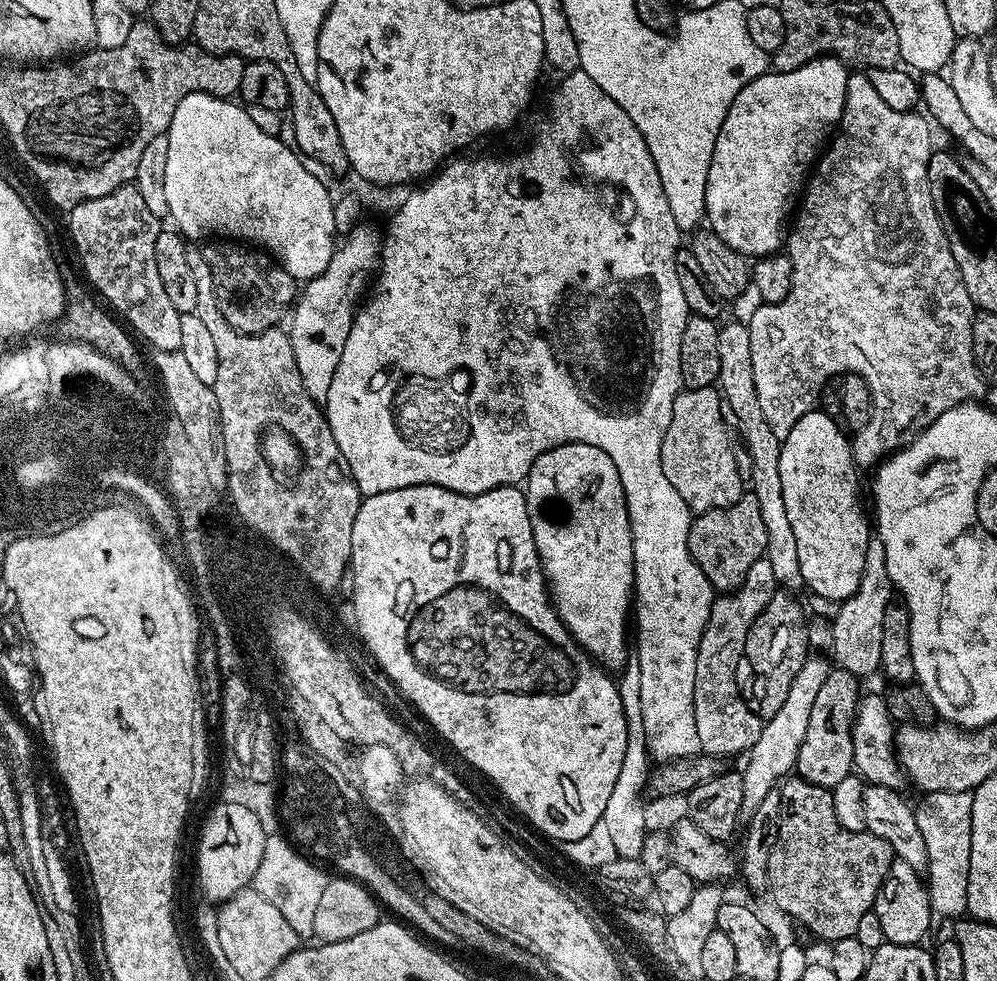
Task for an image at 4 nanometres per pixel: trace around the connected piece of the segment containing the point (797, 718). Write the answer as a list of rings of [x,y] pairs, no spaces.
[[[809,655],[806,662],[802,662],[802,670],[790,682],[790,690],[786,693],[786,702],[778,714],[767,717],[763,721],[758,742],[754,742],[752,751],[747,753],[749,764],[742,768],[742,810],[741,817],[750,818],[754,810],[766,798],[766,794],[777,791],[778,785],[795,769],[798,749],[806,738],[806,725],[810,722],[810,706],[814,706],[814,698],[822,691],[822,682],[826,682],[830,671],[822,657]]]

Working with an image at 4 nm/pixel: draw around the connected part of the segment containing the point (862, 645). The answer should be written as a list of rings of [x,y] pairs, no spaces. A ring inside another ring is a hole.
[[[878,538],[869,539],[862,582],[858,586],[856,593],[837,607],[840,609],[837,610],[836,621],[832,624],[832,652],[836,655],[835,663],[858,678],[865,678],[864,676],[868,676],[872,671],[875,670],[876,672],[880,668],[880,659],[882,658],[882,614],[885,613],[893,592],[892,583],[886,574],[886,550]]]

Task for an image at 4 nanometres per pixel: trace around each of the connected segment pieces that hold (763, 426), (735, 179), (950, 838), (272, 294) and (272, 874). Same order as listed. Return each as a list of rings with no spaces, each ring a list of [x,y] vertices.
[[[735,318],[729,324],[721,323],[718,334],[718,362],[720,379],[718,391],[723,400],[730,402],[737,419],[739,438],[751,457],[754,476],[750,483],[751,495],[758,498],[758,510],[762,510],[762,522],[766,525],[768,550],[766,558],[774,569],[777,585],[784,590],[804,588],[802,570],[798,566],[798,545],[794,538],[794,529],[790,526],[790,517],[786,515],[786,501],[782,499],[782,477],[778,475],[781,437],[770,430],[766,414],[762,414],[762,405],[758,403],[758,390],[754,390],[754,366],[750,366],[750,330],[747,323]]]
[[[819,56],[789,72],[769,70],[738,90],[738,98],[730,102],[730,110],[726,110],[726,118],[714,142],[704,195],[707,227],[718,234],[726,246],[749,258],[770,256],[781,251],[786,240],[786,225],[809,179],[810,169],[842,118],[846,82],[850,75],[848,68],[849,65],[836,56]]]
[[[973,791],[930,792],[924,800],[921,805],[917,805],[916,821],[926,843],[930,930],[936,932],[946,922],[954,918],[961,919],[968,910]]]
[[[208,242],[202,251],[212,271],[216,305],[234,330],[265,332],[281,323],[280,315],[289,311],[298,295],[298,282],[285,268],[281,268],[271,256],[240,242]]]
[[[269,835],[265,839],[262,862],[258,862],[258,870],[254,874],[251,887],[256,888],[258,894],[266,898],[266,902],[274,902],[274,907],[286,917],[286,922],[290,922],[290,927],[301,938],[308,938],[312,936],[314,914],[318,902],[322,899],[322,890],[326,890],[329,877],[324,876],[323,870],[320,869],[323,867],[319,863],[301,854],[283,835],[280,836]]]

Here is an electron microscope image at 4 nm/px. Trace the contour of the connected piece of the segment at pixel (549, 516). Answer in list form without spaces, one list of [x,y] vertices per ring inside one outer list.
[[[554,446],[554,450],[546,450],[534,458],[534,466],[530,466],[522,491],[540,567],[544,569],[548,594],[560,621],[581,649],[601,668],[623,669],[630,659],[629,649],[628,652],[624,649],[624,643],[630,640],[630,609],[634,604],[636,572],[632,569],[634,550],[628,503],[622,490],[622,478],[618,478],[618,466],[614,466],[614,462],[610,462],[610,454],[606,454],[606,450],[598,450],[598,446]]]

